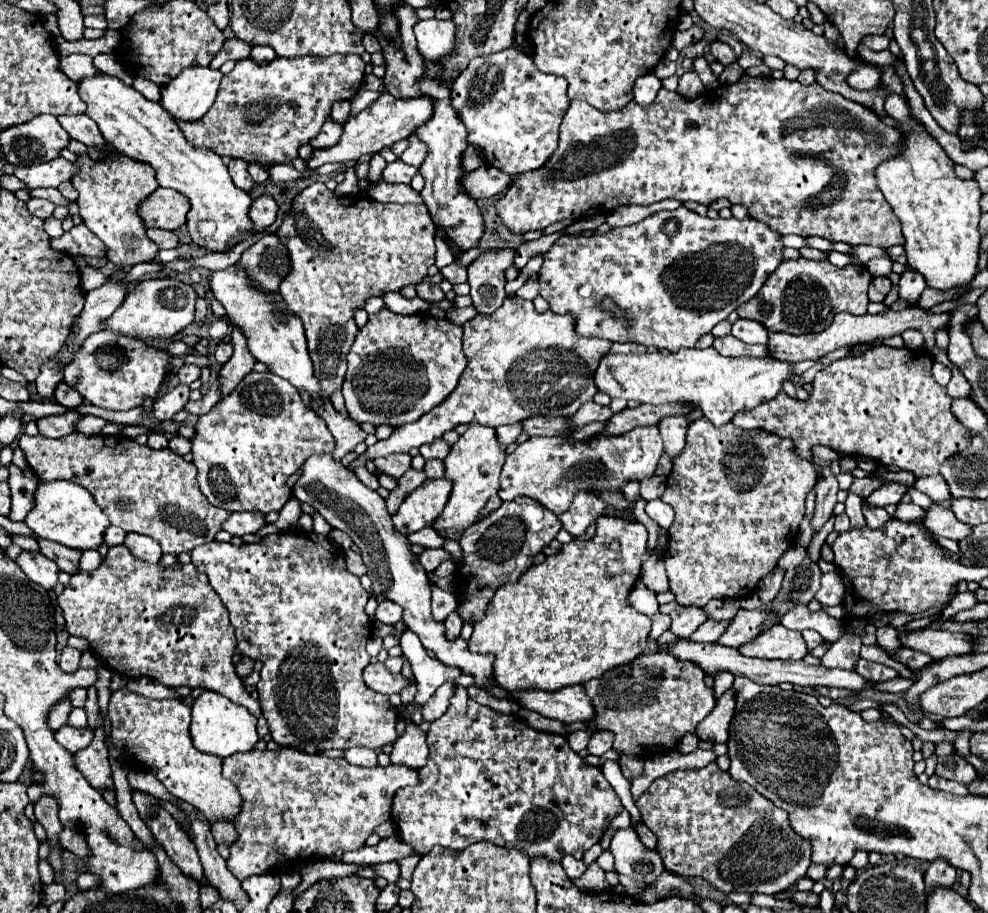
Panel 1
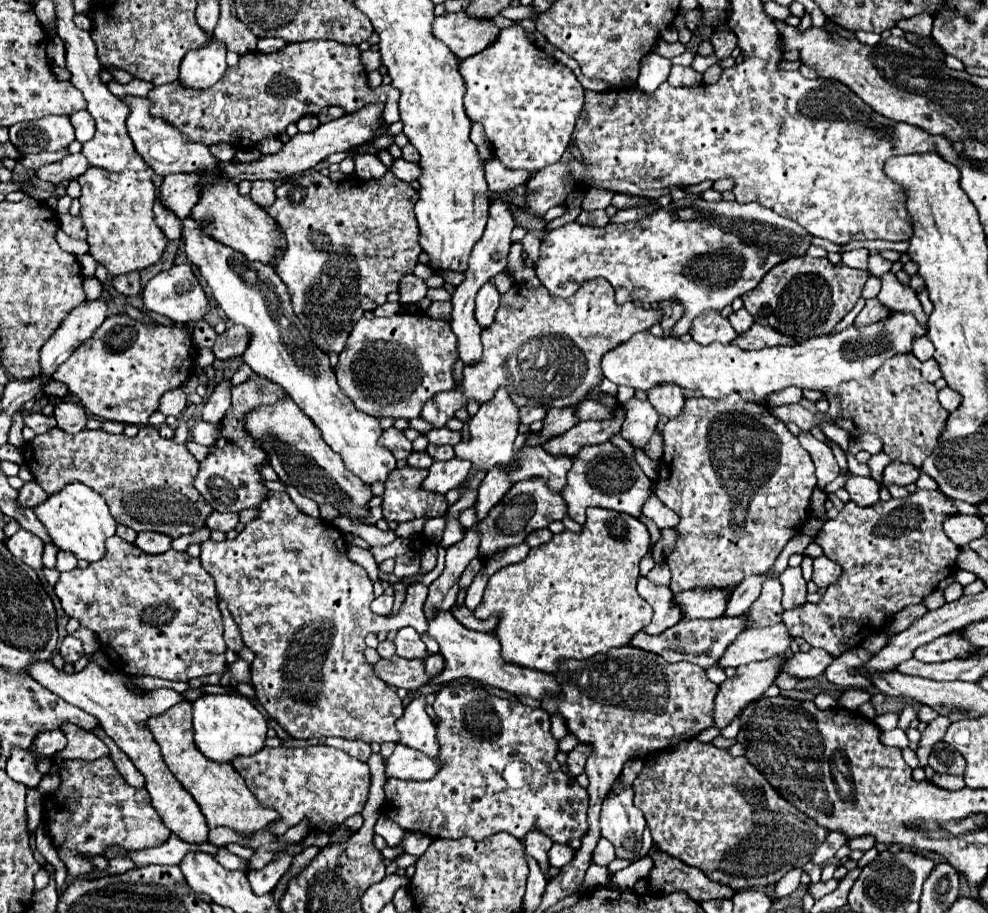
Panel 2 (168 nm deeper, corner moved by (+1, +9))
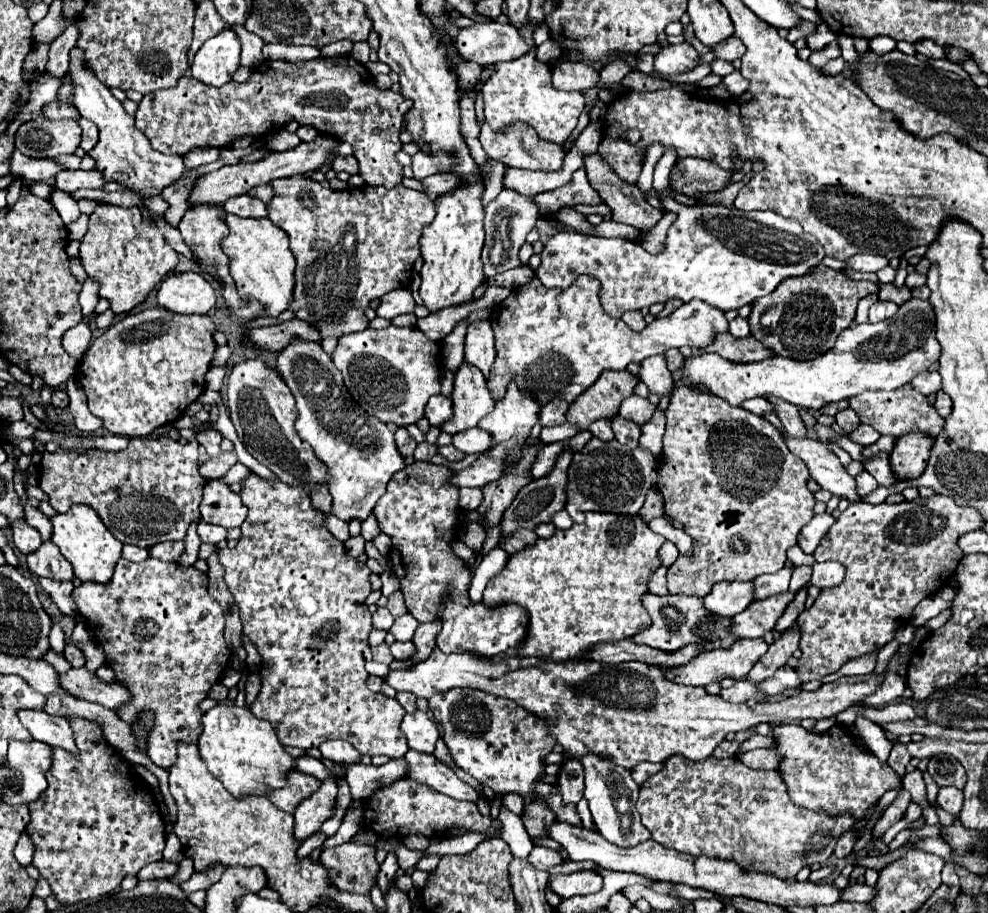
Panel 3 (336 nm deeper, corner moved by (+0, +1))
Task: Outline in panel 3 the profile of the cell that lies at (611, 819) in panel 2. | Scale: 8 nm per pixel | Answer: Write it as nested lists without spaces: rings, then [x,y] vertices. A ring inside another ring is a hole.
[[[585,754],[581,758],[581,764],[585,768],[585,798],[589,802],[593,822],[599,830],[599,834],[617,844],[617,846],[637,846],[645,840],[651,838],[649,830],[641,826],[641,818],[637,818],[637,794],[639,794],[639,784],[631,778],[631,772],[627,768],[621,768],[609,760],[603,760],[595,754]]]

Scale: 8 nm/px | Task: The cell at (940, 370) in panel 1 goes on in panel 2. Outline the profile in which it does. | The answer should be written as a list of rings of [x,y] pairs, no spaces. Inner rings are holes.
[[[926,360],[924,364],[922,364],[922,368],[920,368],[920,372],[922,372],[922,376],[928,380],[928,382],[936,382],[938,378],[942,378],[942,374],[940,374],[940,368],[936,366],[936,360]]]

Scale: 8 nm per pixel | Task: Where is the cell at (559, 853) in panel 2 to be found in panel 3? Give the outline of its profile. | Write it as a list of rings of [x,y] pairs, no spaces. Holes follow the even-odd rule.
[[[535,846],[527,858],[537,870],[545,870],[549,872],[551,868],[555,866],[561,866],[563,864],[563,858],[557,850],[551,850],[551,848],[545,848],[545,846]]]

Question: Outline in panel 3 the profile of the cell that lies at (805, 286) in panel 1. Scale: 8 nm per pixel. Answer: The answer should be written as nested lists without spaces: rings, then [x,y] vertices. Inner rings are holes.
[[[823,264],[815,266],[809,274],[801,278],[785,278],[773,294],[759,298],[753,306],[769,306],[759,316],[759,326],[751,330],[753,338],[773,348],[779,356],[789,356],[795,360],[811,360],[827,352],[841,330],[845,330],[855,318],[855,308],[859,298],[877,292],[877,286],[867,280],[851,280],[839,270],[831,270]]]

